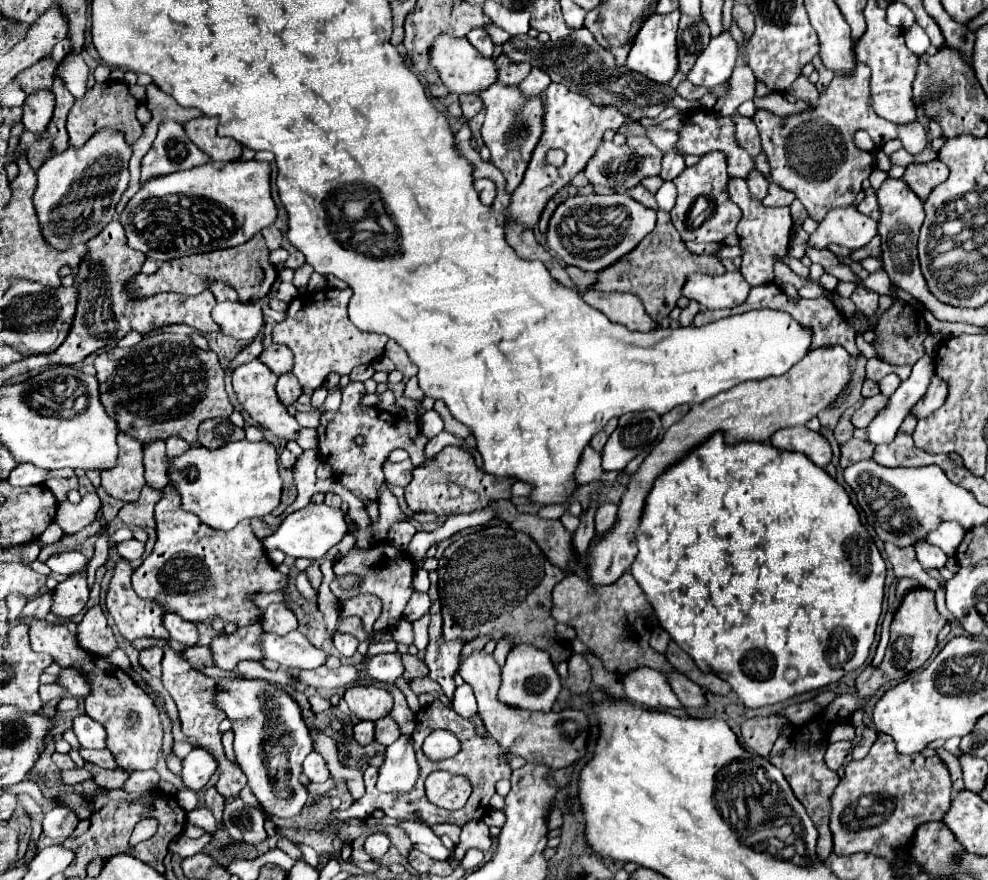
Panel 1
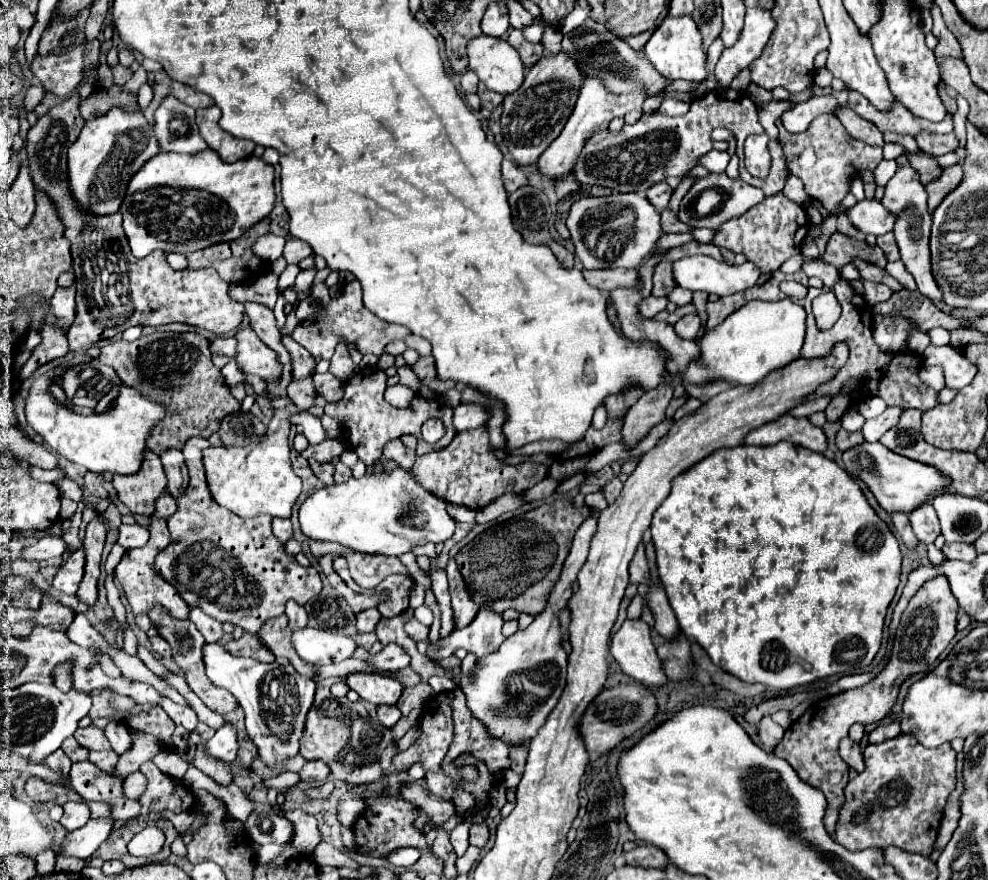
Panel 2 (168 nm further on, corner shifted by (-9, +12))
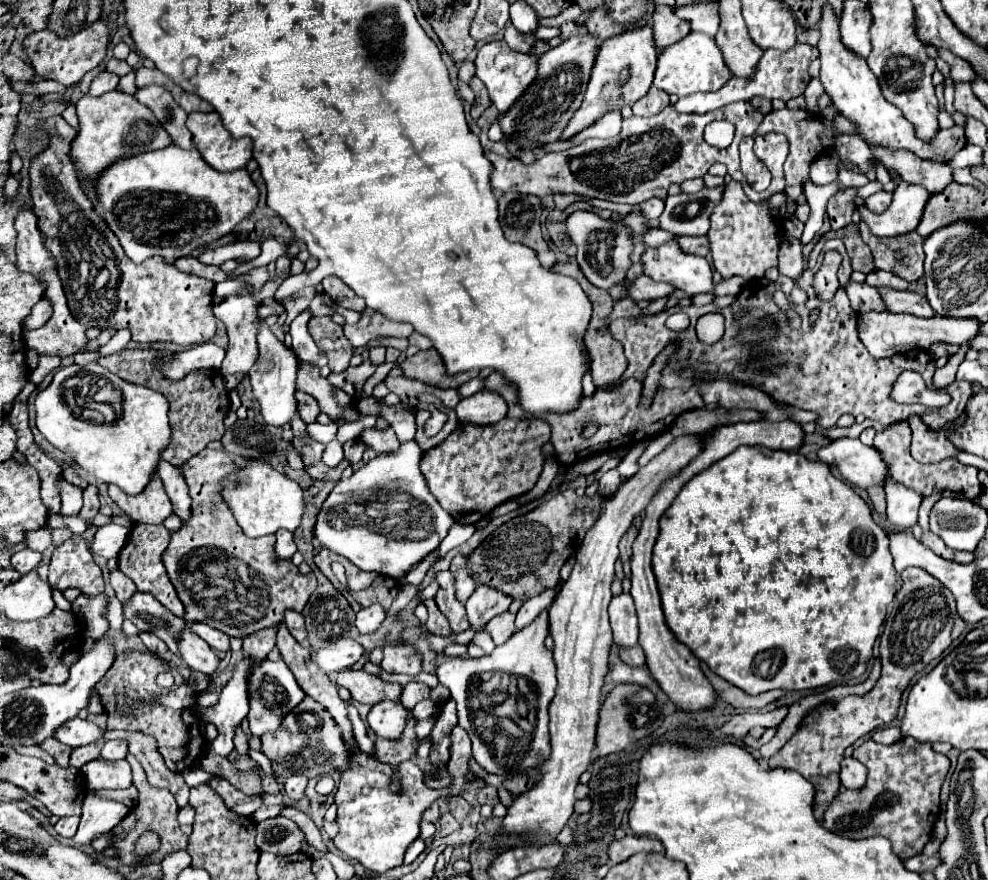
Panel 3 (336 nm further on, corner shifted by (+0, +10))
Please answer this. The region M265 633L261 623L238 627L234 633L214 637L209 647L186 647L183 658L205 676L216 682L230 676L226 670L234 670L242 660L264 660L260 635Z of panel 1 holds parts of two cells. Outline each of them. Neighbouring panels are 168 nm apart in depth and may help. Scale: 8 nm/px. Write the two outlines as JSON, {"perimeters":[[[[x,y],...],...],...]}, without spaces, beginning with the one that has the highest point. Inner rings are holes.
{"perimeters":[[[[261,623],[238,627],[234,633],[214,637],[210,644],[213,660],[221,670],[234,670],[242,660],[264,660],[260,635],[265,633]]],[[[198,646],[186,647],[186,650],[182,652],[183,658],[186,659],[194,668],[200,670],[205,676],[213,678],[216,682],[221,678],[227,678],[230,676],[230,672],[226,670],[221,670],[216,666],[213,660],[213,655],[211,655],[211,648]]]]}

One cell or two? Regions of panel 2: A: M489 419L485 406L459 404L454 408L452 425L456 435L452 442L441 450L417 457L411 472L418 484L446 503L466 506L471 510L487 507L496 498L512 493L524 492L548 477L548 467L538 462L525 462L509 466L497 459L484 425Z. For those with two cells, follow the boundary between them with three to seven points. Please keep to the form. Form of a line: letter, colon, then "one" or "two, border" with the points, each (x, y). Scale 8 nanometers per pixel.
A: two, border (483, 427), (458, 431), (456, 433)

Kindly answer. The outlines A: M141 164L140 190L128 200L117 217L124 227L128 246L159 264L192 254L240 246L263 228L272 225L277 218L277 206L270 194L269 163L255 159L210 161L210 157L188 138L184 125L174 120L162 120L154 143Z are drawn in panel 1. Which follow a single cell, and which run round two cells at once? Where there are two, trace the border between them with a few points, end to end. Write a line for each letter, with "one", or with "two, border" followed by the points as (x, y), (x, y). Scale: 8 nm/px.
A: two, border (210, 161), (196, 167), (189, 167), (172, 171), (169, 174), (147, 178), (142, 184)

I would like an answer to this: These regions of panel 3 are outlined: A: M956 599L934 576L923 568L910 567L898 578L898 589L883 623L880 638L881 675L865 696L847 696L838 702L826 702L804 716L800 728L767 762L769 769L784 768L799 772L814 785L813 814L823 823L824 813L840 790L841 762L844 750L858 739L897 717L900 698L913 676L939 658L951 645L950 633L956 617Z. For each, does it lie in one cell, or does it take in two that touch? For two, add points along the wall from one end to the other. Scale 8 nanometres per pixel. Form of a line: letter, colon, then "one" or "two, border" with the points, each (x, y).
A: one

